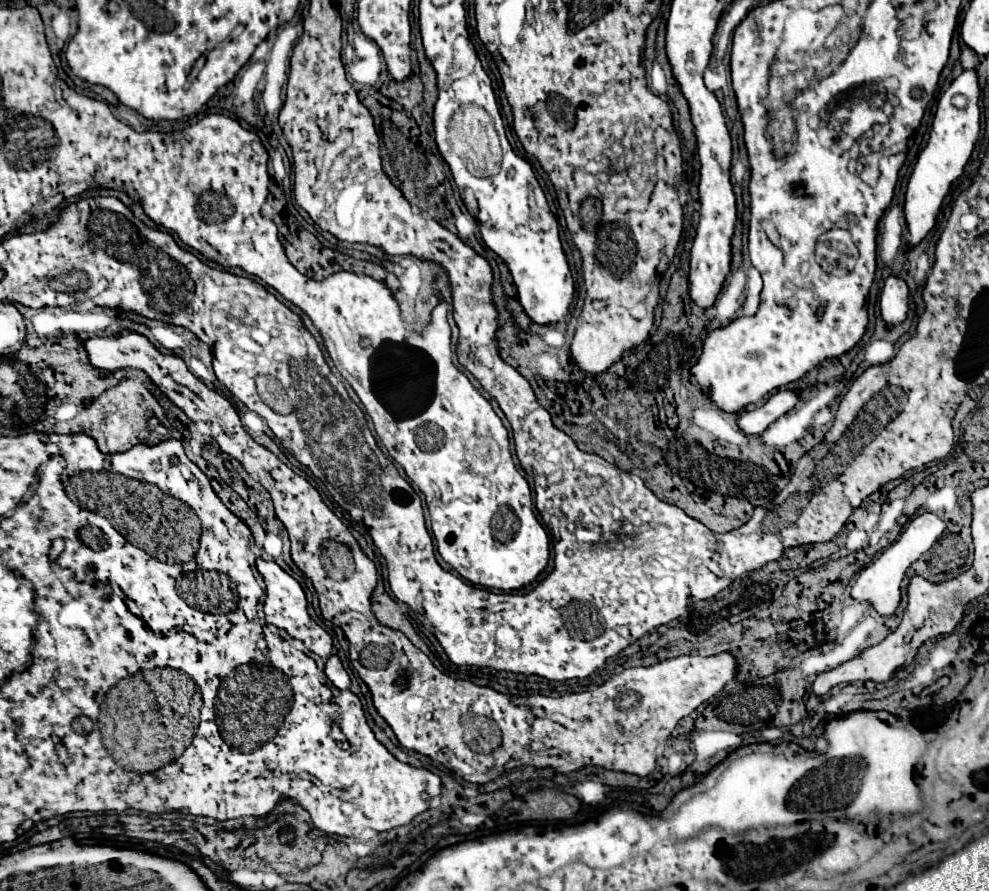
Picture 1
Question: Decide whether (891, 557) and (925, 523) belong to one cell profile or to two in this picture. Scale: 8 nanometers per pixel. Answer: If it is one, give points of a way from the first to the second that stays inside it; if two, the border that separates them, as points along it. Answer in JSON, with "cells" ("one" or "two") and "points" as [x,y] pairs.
{"cells":"one","points":[[911,544]]}

